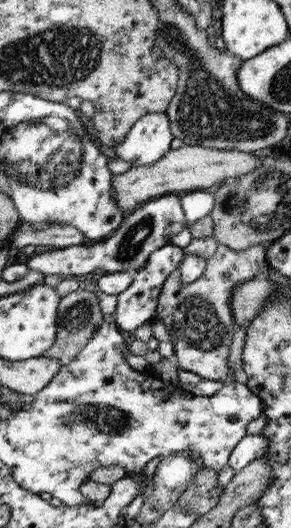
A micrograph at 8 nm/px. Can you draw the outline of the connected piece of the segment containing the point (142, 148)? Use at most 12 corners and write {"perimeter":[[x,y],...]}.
{"perimeter":[[167,113],[133,126],[115,157],[133,167],[168,154],[174,138]]}

